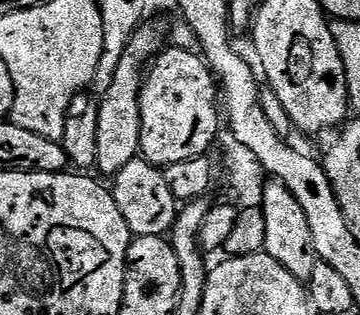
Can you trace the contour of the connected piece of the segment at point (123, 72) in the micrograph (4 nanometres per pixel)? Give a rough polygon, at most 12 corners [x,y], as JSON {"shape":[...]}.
{"shape":[[144,21],[98,102],[101,176],[141,154],[140,89],[165,50]]}

